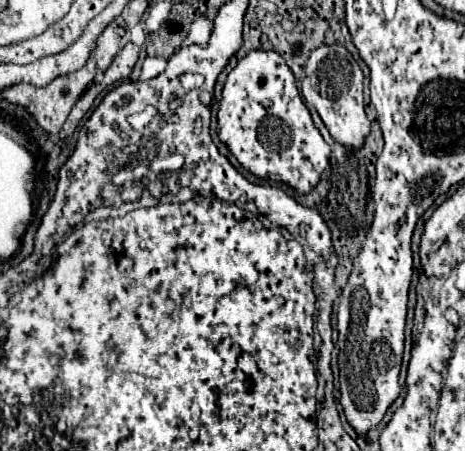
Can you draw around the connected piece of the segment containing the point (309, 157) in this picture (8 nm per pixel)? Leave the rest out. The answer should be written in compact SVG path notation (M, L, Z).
M251 51L227 75L217 121L219 139L257 177L283 181L299 193L309 193L329 165L331 149L313 125L291 69L275 51Z

